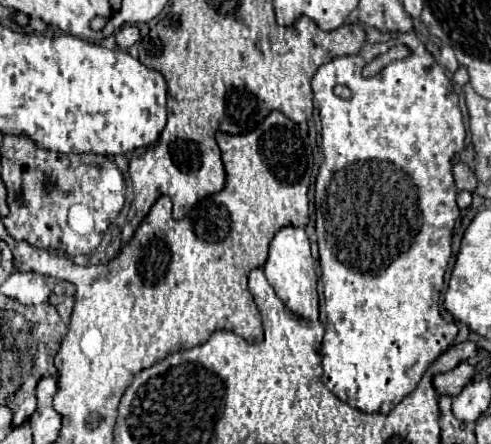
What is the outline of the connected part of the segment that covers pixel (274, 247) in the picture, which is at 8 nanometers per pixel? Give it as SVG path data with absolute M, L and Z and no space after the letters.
M285 226L281 228L271 246L269 246L269 258L263 266L267 282L275 288L281 302L295 314L317 320L319 318L319 296L317 296L317 274L315 274L315 262L309 250L309 238L303 228L297 226Z

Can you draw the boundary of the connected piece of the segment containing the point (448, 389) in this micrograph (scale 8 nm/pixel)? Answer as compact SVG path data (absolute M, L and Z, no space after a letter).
M461 362L457 368L453 368L445 374L437 374L433 378L433 386L439 394L457 396L463 390L463 386L473 380L473 376L475 376L475 368L467 362Z

